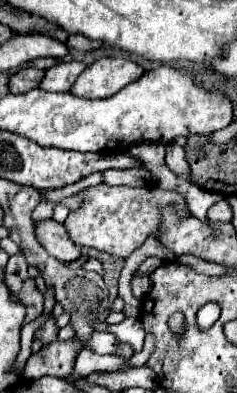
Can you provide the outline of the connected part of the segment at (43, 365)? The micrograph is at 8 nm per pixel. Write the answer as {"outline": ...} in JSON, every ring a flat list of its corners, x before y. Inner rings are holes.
{"outline":[[53,341,41,347,27,359,23,377,69,377,73,375,75,359,79,355,79,345,75,341]]}

